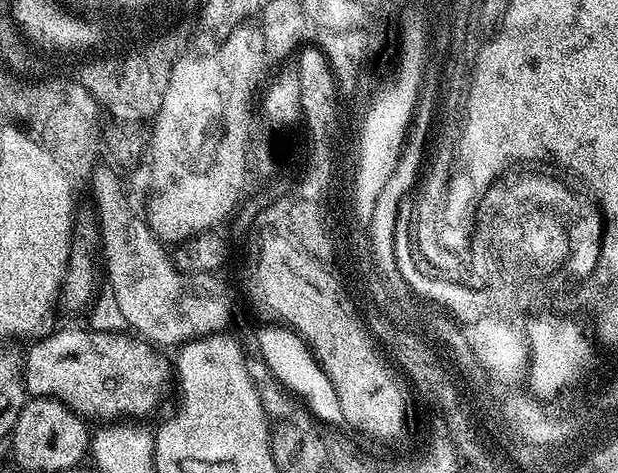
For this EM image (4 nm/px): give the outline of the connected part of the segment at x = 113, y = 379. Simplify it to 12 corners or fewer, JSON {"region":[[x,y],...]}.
{"region":[[63,330],[26,390],[83,421],[158,408],[172,364],[134,334]]}

